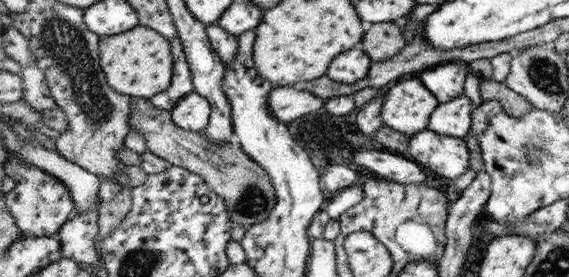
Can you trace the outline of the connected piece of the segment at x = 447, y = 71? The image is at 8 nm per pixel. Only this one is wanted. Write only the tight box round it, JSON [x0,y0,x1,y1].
[419,62,468,104]

